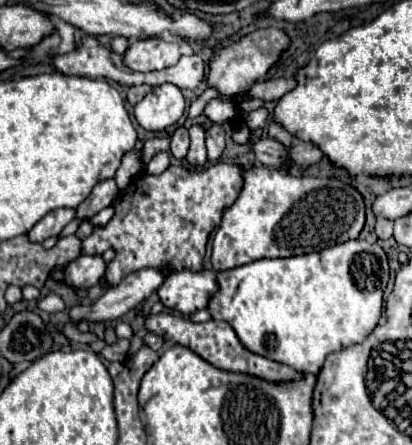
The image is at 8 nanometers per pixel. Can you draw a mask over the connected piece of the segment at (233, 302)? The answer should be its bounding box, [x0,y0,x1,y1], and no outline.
[207,239,389,375]

